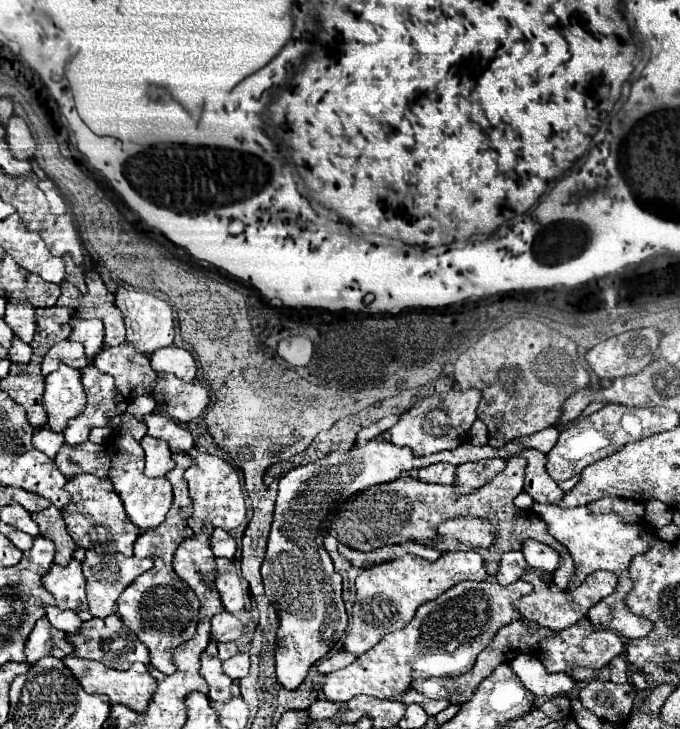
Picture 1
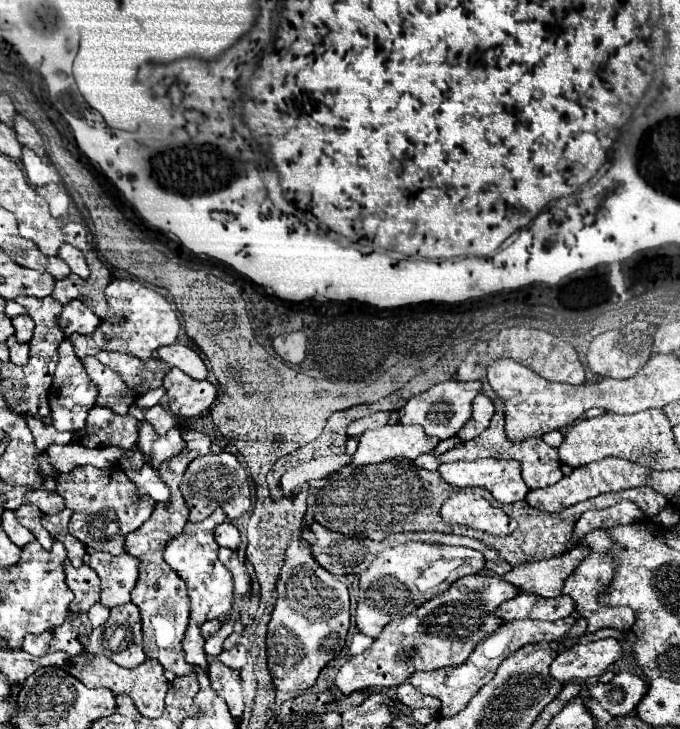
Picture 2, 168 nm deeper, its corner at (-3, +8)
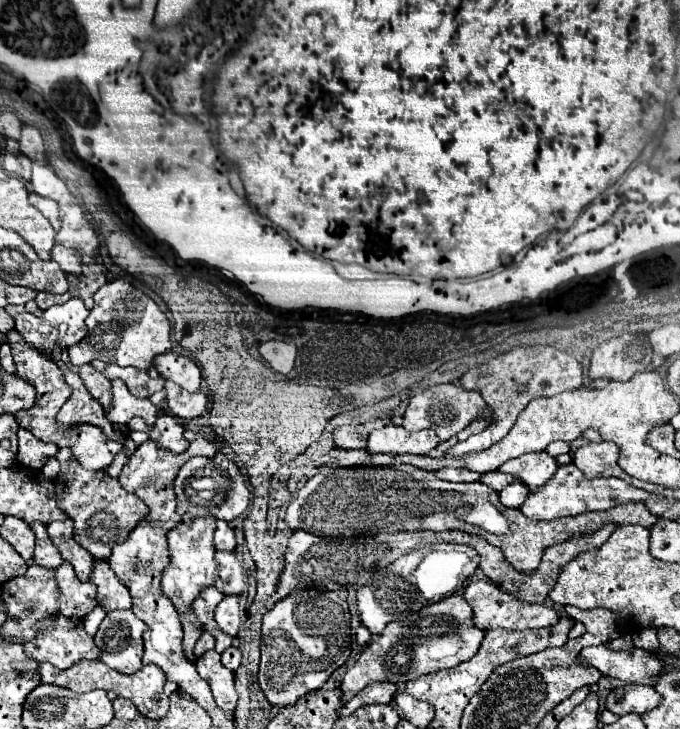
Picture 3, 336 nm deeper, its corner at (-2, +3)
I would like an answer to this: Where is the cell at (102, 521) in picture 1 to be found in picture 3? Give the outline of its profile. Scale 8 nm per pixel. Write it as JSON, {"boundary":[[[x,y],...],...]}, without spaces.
{"boundary":[[[60,448],[56,454],[60,462],[60,472],[54,478],[56,484],[56,502],[64,512],[74,520],[74,538],[96,558],[108,558],[114,544],[126,540],[130,530],[146,516],[146,504],[138,496],[126,492],[118,478],[108,476],[104,470],[92,472],[80,466],[72,456],[70,448]]]}

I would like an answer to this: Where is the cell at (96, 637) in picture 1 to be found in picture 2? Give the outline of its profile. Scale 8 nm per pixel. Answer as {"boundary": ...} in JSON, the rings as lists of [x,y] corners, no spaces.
{"boundary":[[[133,603],[113,607],[109,619],[89,635],[81,635],[79,641],[89,653],[107,655],[121,667],[135,667],[145,661],[141,617]]]}

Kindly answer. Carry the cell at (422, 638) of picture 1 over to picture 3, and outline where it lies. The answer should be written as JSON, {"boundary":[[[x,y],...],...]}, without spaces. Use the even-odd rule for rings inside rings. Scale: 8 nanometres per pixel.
{"boundary":[[[452,594],[446,600],[440,600],[438,604],[428,604],[426,608],[410,616],[408,626],[406,620],[390,622],[384,632],[364,648],[358,662],[348,668],[342,680],[342,702],[352,700],[354,694],[374,682],[406,684],[424,674],[442,668],[454,668],[470,660],[478,652],[482,640],[484,632],[472,626],[472,608],[464,602],[460,594]],[[406,652],[412,658],[406,658]]]}

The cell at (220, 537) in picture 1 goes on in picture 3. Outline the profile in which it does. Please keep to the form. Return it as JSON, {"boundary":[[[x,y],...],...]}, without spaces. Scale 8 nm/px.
{"boundary":[[[218,520],[218,528],[214,534],[214,546],[216,546],[216,550],[226,550],[226,552],[234,552],[234,548],[236,548],[234,532],[224,520]]]}

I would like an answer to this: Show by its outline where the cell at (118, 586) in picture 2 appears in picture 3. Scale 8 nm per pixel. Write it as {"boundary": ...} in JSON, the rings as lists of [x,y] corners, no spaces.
{"boundary":[[[104,560],[94,562],[90,582],[96,584],[96,588],[98,588],[98,594],[96,594],[98,606],[104,608],[106,612],[110,612],[110,610],[128,610],[132,606],[132,598],[130,598],[128,588],[118,582],[118,578],[114,576],[108,562],[104,562]]]}

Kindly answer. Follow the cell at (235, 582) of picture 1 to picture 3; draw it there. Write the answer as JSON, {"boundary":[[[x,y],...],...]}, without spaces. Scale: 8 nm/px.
{"boundary":[[[216,552],[218,562],[218,578],[214,586],[222,594],[242,594],[248,584],[246,568],[232,552]]]}

